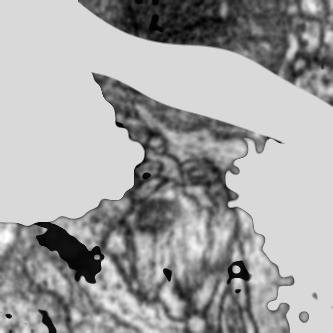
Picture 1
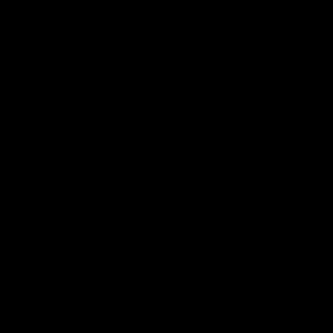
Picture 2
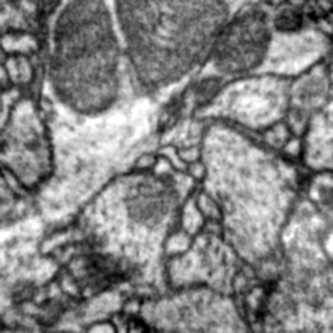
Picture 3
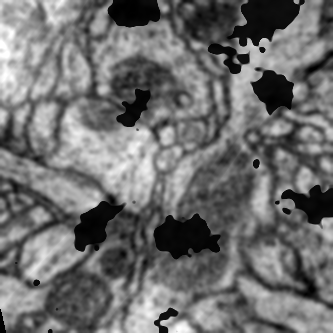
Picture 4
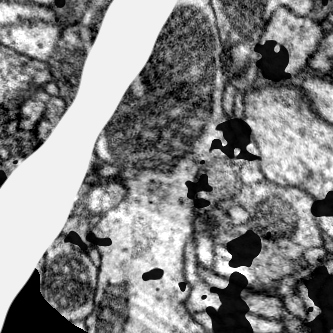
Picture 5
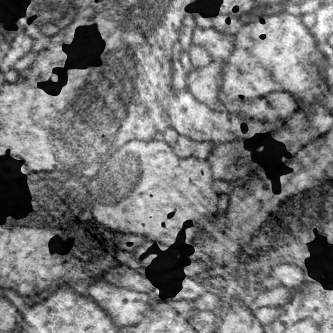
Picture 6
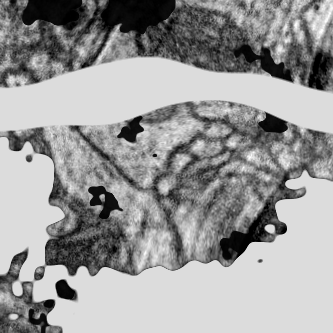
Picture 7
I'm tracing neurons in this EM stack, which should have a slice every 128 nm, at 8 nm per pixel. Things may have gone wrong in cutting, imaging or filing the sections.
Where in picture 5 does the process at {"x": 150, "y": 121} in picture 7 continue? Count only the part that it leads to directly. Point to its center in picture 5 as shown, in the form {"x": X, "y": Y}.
{"x": 295, "y": 140}

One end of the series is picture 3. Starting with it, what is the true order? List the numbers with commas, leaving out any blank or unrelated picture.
3, 1, 5, 4, 7, 6

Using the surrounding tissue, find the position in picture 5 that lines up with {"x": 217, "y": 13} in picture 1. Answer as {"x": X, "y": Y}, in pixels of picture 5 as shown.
{"x": 154, "y": 88}

